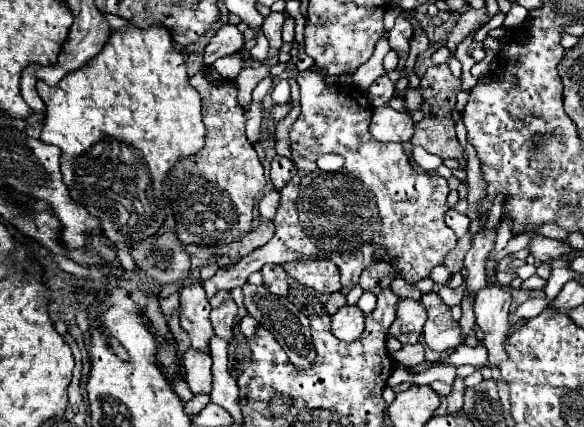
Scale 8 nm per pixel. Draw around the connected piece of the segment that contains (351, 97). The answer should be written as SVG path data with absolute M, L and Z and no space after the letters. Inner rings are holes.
M322 68L304 70L298 74L296 82L300 84L300 104L302 112L290 130L290 148L292 160L296 166L296 176L280 190L280 206L274 216L274 238L264 244L262 248L254 250L240 262L220 268L210 280L204 282L204 290L214 296L218 290L232 290L236 286L244 286L248 274L260 270L264 264L284 264L288 260L312 260L312 258L326 258L332 260L340 268L342 276L342 294L348 294L366 266L376 262L374 252L386 250L396 258L392 262L394 268L400 270L400 276L408 282L418 282L428 278L432 268L444 262L444 256L456 246L456 234L446 226L444 214L448 212L446 196L448 184L446 178L428 176L426 172L416 172L410 166L410 160L396 142L378 142L370 136L370 116L374 112L372 104L368 102L364 92L356 86L338 86L326 84L328 72ZM322 154L340 154L344 156L346 164L338 172L322 172L316 166L318 156Z

